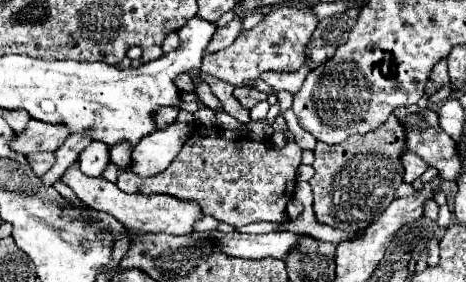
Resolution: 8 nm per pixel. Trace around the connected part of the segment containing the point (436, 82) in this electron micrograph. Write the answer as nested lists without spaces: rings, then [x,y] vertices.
[[[437,62],[437,66],[431,72],[431,78],[425,86],[427,94],[435,94],[437,90],[441,90],[445,84],[449,82],[449,74],[447,74],[447,62]]]

